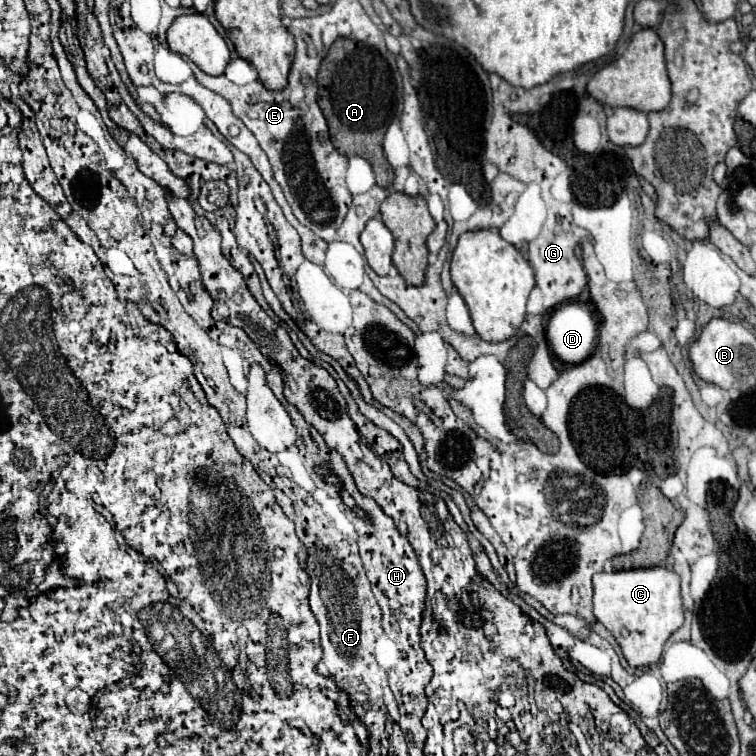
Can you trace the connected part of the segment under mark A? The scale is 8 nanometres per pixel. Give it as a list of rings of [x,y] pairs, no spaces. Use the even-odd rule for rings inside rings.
[[[338,37],[330,45],[318,71],[318,105],[330,125],[330,139],[338,153],[368,159],[376,173],[376,183],[388,187],[394,171],[384,157],[382,139],[396,115],[396,87],[386,59],[364,43]]]

